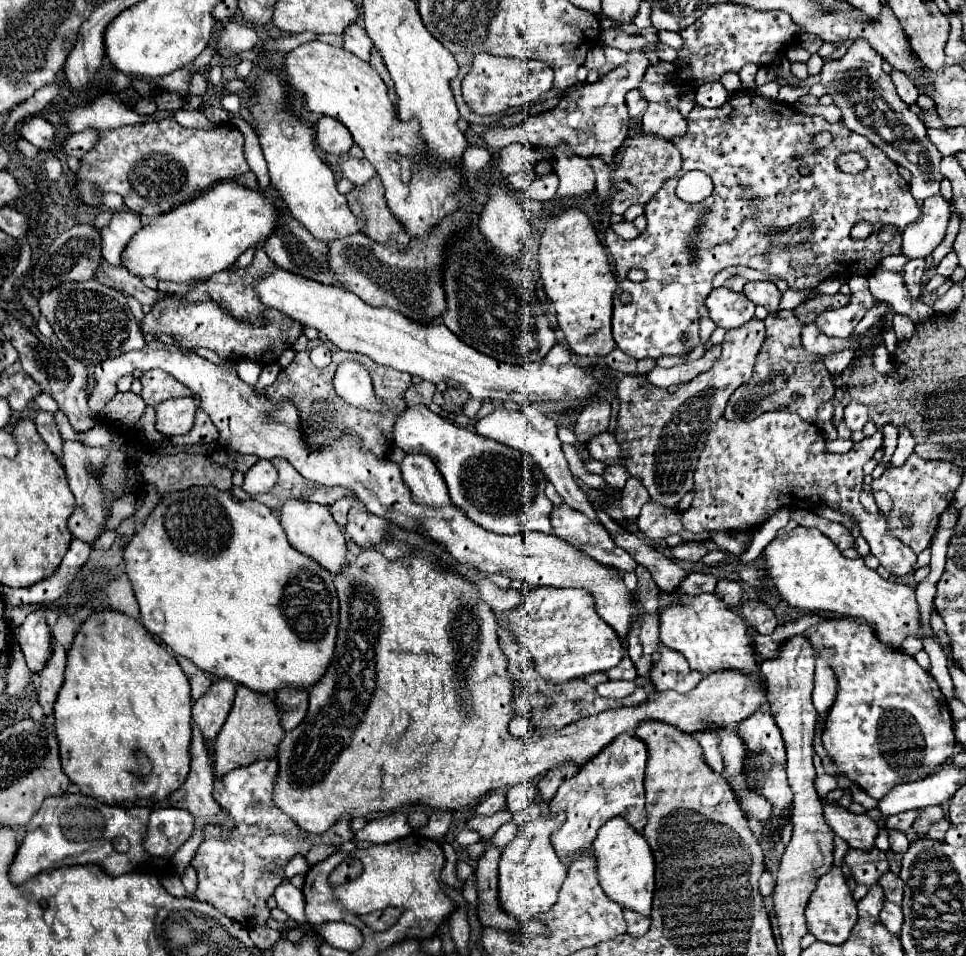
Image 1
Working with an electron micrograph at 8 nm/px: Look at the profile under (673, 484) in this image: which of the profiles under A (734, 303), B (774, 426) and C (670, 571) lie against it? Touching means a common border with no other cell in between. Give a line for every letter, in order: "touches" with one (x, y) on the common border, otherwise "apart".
A: touches (740, 325)
B: touches (702, 449)
C: apart

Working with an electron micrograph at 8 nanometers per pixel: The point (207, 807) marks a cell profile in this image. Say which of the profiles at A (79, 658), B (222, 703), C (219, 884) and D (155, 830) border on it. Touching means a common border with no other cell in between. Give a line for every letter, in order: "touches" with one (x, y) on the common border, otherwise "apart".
A: touches (189, 762)
B: touches (199, 729)
C: touches (221, 809)
D: touches (184, 810)

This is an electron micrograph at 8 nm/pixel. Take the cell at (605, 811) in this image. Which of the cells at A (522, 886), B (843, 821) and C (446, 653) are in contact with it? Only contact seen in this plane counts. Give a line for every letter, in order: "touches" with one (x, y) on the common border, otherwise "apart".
A: touches (555, 830)
B: apart
C: touches (608, 744)

